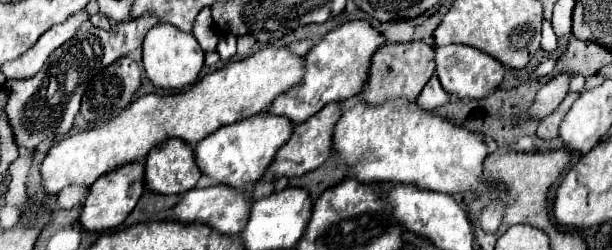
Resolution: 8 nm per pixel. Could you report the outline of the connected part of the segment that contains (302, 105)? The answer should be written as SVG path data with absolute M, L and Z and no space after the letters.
M348 21L348 23L342 23L340 27L328 31L304 55L304 77L302 77L302 81L298 85L290 87L290 91L284 91L282 95L278 95L270 103L268 113L282 115L282 117L290 119L294 125L300 125L308 117L312 117L320 109L324 109L326 105L338 103L338 101L344 101L344 99L358 95L364 87L364 81L368 79L370 57L384 43L386 43L384 37L368 21Z

